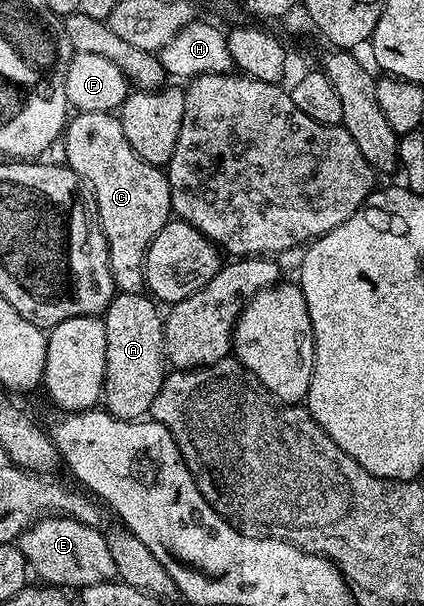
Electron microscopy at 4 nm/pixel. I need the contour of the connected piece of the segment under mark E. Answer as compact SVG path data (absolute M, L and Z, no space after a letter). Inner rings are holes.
M44 516L42 519L35 520L19 536L17 545L22 555L26 557L28 568L34 574L36 572L42 578L40 580L50 586L82 589L91 584L110 582L116 576L106 536L98 528L87 526L67 516Z

